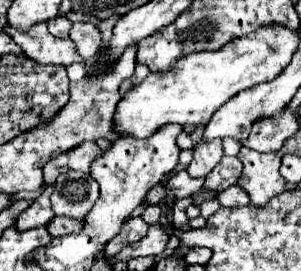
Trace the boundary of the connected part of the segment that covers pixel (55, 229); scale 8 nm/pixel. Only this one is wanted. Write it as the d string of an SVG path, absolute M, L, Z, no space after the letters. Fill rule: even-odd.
M53 217L47 223L47 231L51 237L63 237L69 233L77 233L77 229L81 229L81 221L69 219L69 217Z

